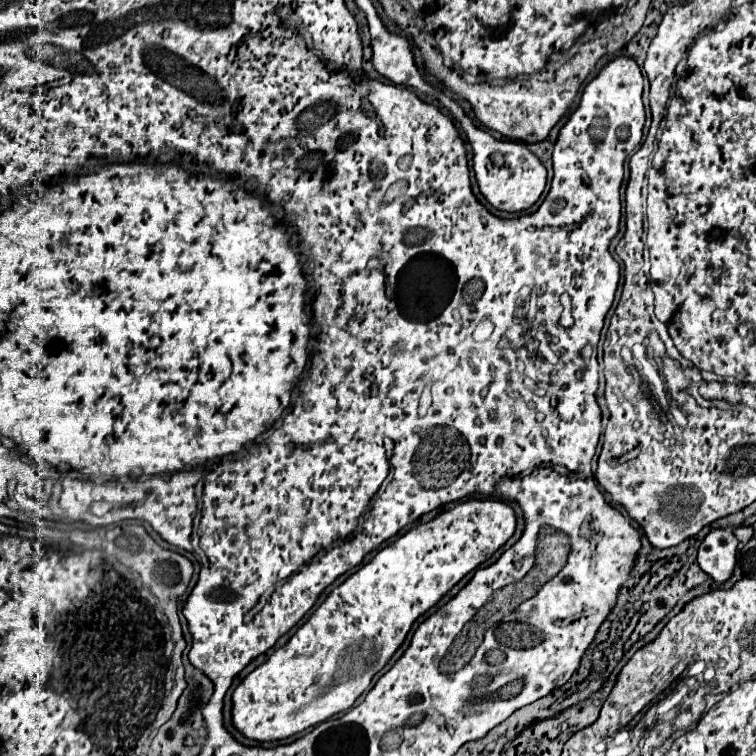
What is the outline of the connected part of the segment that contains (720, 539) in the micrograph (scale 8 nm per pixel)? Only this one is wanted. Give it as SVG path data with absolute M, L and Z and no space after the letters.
M713 528L699 546L699 566L715 582L725 582L733 568L737 556L737 538L731 528Z

